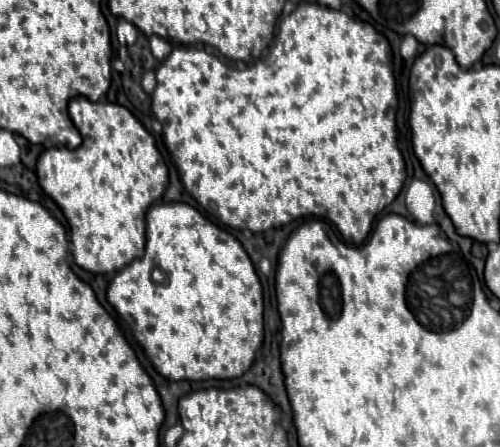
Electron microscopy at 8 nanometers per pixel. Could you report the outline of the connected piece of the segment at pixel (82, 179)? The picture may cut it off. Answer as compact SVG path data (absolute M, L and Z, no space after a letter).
M84 96L70 100L70 118L82 134L82 144L76 150L50 148L36 162L36 176L42 190L60 206L70 226L70 242L74 262L94 274L116 272L144 254L144 214L164 194L168 184L166 164L156 148L150 132L120 104L90 102Z

